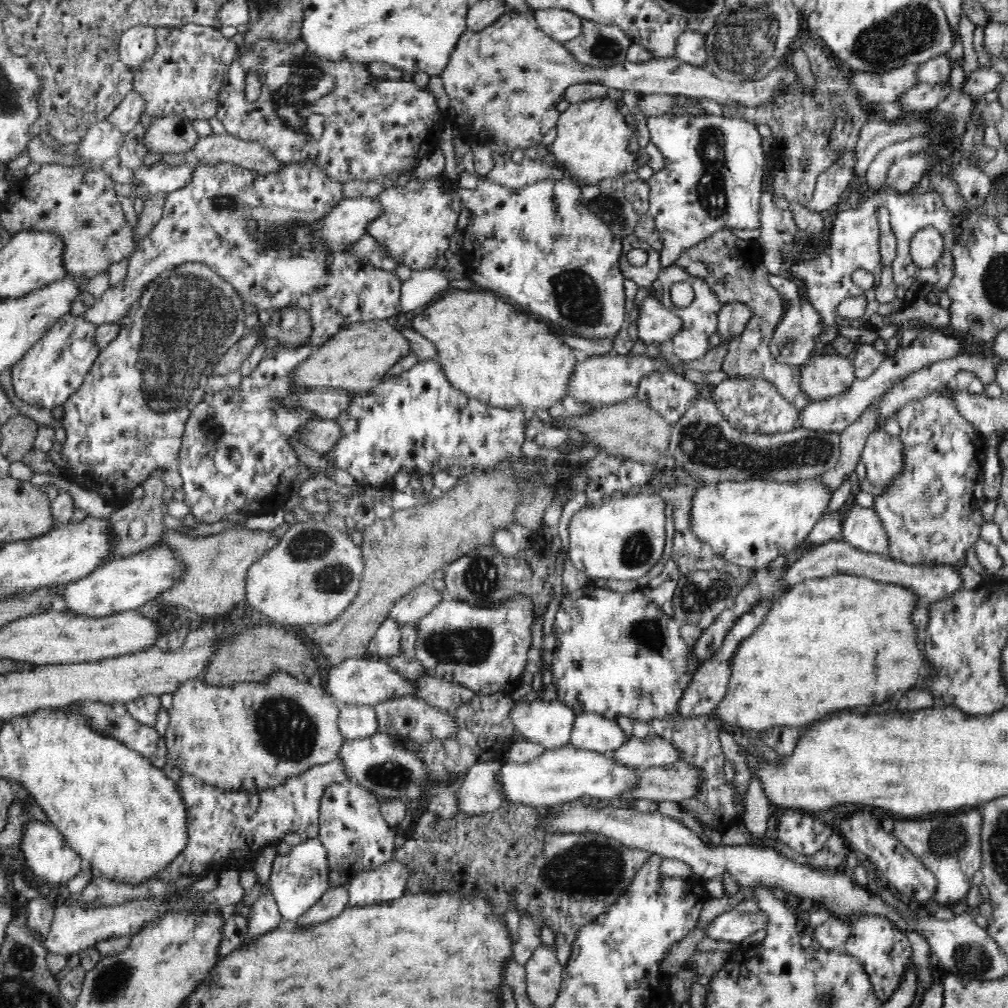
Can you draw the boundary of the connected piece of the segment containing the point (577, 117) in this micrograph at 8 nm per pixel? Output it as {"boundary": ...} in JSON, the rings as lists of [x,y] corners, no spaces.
{"boundary":[[[608,96],[570,103],[569,108],[559,114],[555,130],[555,140],[547,146],[549,153],[544,158],[554,163],[557,170],[569,174],[569,178],[580,186],[594,185],[604,178],[615,180],[624,173],[648,165],[649,156],[644,149],[636,153],[628,151],[628,144],[633,138],[632,128],[620,113],[618,103]]]}

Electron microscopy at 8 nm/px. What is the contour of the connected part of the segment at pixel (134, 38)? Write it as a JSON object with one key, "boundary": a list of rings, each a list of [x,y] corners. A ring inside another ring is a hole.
{"boundary":[[[136,24],[120,34],[119,60],[130,68],[136,68],[152,56],[156,44],[155,27]]]}

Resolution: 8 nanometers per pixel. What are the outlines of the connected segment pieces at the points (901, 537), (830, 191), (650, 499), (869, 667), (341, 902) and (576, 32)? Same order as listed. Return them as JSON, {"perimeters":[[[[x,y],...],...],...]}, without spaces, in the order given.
{"perimeters":[[[[956,384],[948,385],[941,390],[934,391],[933,394],[926,396],[922,399],[913,399],[910,403],[902,406],[894,416],[898,423],[900,423],[900,441],[902,445],[902,468],[897,472],[892,479],[888,480],[888,484],[882,488],[884,492],[879,496],[874,496],[872,500],[872,508],[881,520],[885,534],[888,536],[888,547],[884,550],[884,555],[890,557],[893,561],[900,561],[909,565],[961,565],[964,560],[965,550],[968,548],[975,548],[978,540],[980,539],[980,532],[983,528],[984,518],[982,518],[982,506],[987,502],[984,495],[984,460],[986,458],[985,451],[987,448],[987,439],[980,435],[976,428],[972,427],[972,423],[968,422],[968,418],[964,417],[958,403],[956,403]]],[[[855,151],[844,152],[837,161],[817,178],[812,199],[808,202],[810,211],[828,211],[836,206],[842,192],[848,188],[855,174]]],[[[626,494],[586,503],[568,524],[568,558],[591,579],[634,580],[642,578],[661,560],[665,548],[665,502],[658,494]]],[[[829,575],[823,579],[804,581],[802,584],[788,588],[788,590],[774,598],[772,606],[768,608],[764,620],[757,624],[756,630],[748,638],[742,638],[736,644],[736,650],[732,652],[732,658],[728,660],[728,669],[730,669],[731,673],[728,688],[724,698],[720,700],[713,711],[714,719],[734,732],[739,728],[750,728],[754,732],[761,733],[773,726],[796,726],[796,728],[802,730],[812,722],[820,721],[837,710],[854,708],[854,706],[870,706],[870,704],[881,705],[892,694],[912,688],[916,684],[916,678],[920,678],[920,674],[922,676],[930,674],[922,654],[922,640],[919,640],[918,632],[914,632],[912,623],[908,620],[908,616],[912,614],[912,608],[917,601],[914,593],[900,585],[880,582],[859,575]]],[[[342,884],[338,887],[331,887],[320,897],[320,900],[314,904],[303,916],[297,919],[299,926],[308,926],[308,924],[328,921],[340,915],[349,905],[350,892],[349,884]]],[[[538,8],[533,14],[537,26],[560,43],[581,35],[582,18],[573,12],[562,8]]]]}

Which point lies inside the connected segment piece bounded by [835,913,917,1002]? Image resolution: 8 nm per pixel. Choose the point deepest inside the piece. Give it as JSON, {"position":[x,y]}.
{"position":[883,949]}

